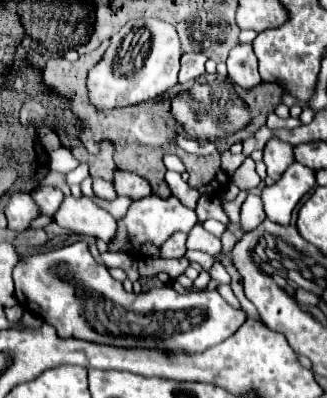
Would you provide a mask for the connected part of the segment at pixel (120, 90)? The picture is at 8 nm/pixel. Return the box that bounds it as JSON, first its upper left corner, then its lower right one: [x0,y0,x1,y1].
[87,19,181,111]

